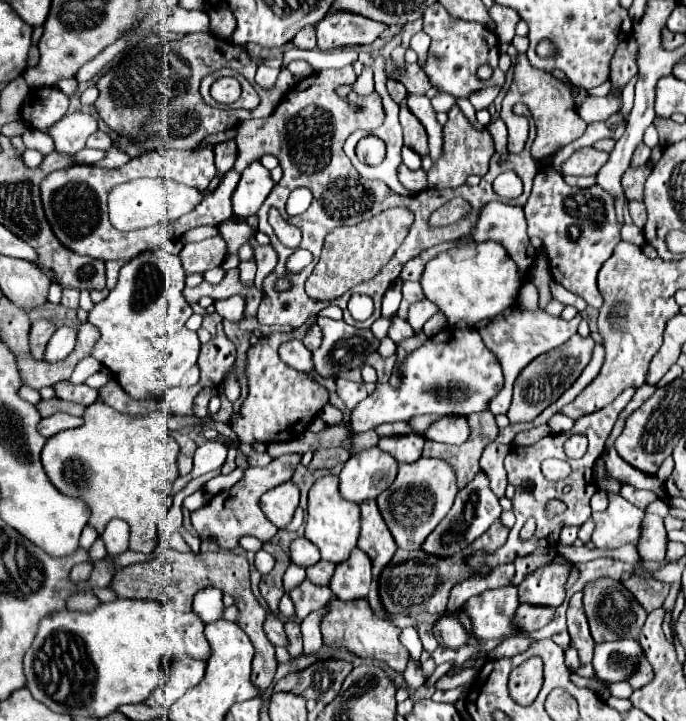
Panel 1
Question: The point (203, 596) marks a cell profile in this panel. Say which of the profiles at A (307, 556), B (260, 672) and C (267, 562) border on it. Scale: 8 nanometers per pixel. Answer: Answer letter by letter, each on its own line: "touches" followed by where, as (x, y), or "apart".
A: apart
B: touches (218, 588)
C: apart

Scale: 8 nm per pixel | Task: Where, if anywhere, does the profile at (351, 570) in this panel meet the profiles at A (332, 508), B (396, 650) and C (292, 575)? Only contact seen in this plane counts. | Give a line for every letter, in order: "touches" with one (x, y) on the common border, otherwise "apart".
A: touches (346, 559)
B: touches (349, 600)
C: apart

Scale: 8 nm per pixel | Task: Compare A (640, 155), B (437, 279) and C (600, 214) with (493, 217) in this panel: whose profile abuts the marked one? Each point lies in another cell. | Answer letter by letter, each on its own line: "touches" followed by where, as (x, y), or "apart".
A: apart
B: touches (507, 252)
C: touches (526, 223)

